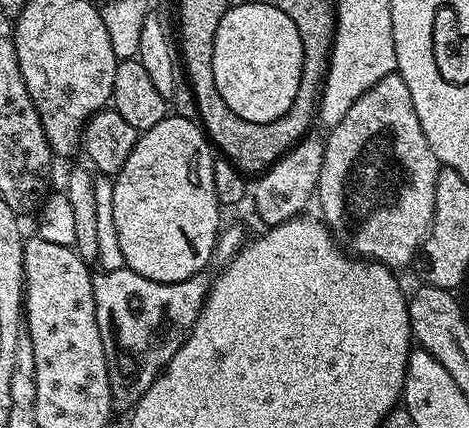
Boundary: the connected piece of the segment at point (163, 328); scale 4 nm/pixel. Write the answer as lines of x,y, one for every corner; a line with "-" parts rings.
127,268
99,274
93,276
93,303
108,363
110,398
115,408
128,409
143,397
186,341
206,301
210,281
201,273
180,283
162,284

